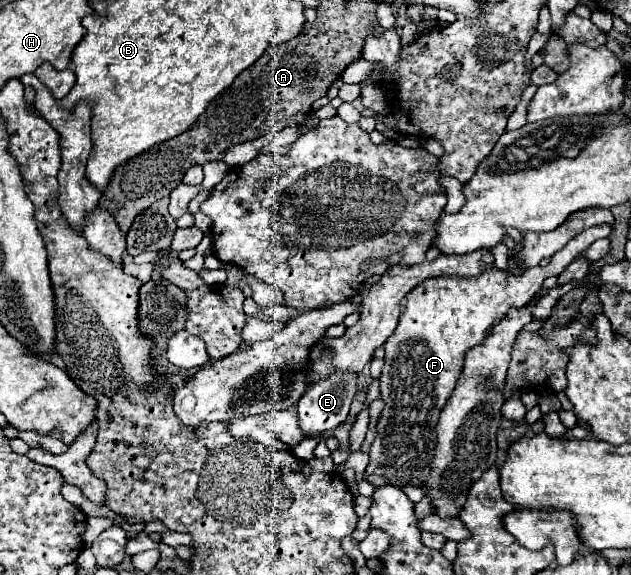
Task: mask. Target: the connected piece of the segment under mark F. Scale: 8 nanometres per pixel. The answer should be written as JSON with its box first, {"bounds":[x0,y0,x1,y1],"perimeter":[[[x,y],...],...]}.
{"bounds":[367,225,611,487],"perimeter":[[[611,225],[607,227],[591,227],[577,237],[573,237],[567,247],[557,251],[551,257],[551,263],[547,267],[531,267],[523,275],[515,277],[507,271],[501,271],[493,265],[483,267],[483,273],[479,277],[457,277],[457,275],[441,275],[441,277],[431,277],[423,283],[419,283],[415,289],[407,293],[407,307],[399,317],[399,325],[395,333],[385,341],[385,367],[381,373],[381,399],[385,401],[385,409],[381,419],[377,421],[377,437],[371,445],[369,453],[369,465],[367,473],[369,475],[383,475],[389,477],[393,485],[405,487],[405,485],[415,485],[421,487],[423,479],[427,479],[429,463],[435,455],[435,423],[439,419],[439,411],[445,407],[451,391],[455,389],[455,383],[461,375],[463,359],[465,353],[483,343],[483,339],[491,333],[491,327],[503,319],[507,313],[507,307],[523,307],[523,303],[529,303],[529,299],[539,291],[543,285],[543,279],[551,275],[559,275],[579,253],[583,253],[593,241],[601,237],[611,235]]]}

